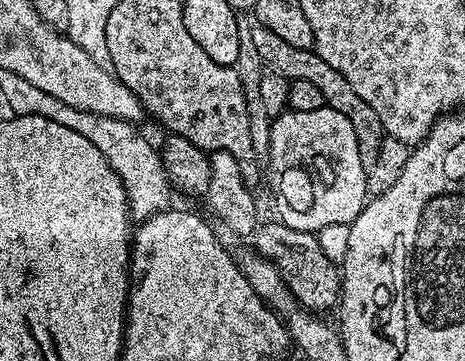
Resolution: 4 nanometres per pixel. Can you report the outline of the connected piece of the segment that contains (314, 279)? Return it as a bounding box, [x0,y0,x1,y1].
[253,222,341,314]

